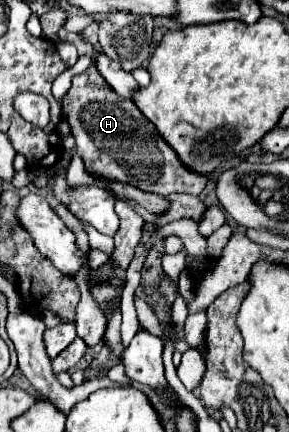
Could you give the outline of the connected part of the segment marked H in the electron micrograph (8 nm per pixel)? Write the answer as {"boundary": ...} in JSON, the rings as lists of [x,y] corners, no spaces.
{"boundary":[[[95,65],[73,77],[71,89],[63,97],[63,113],[73,129],[75,151],[93,177],[103,181],[115,179],[115,183],[127,183],[163,197],[169,193],[199,195],[203,191],[207,177],[187,171],[175,151],[171,151],[167,141],[155,131],[155,125],[145,119],[133,101],[115,95]]]}

